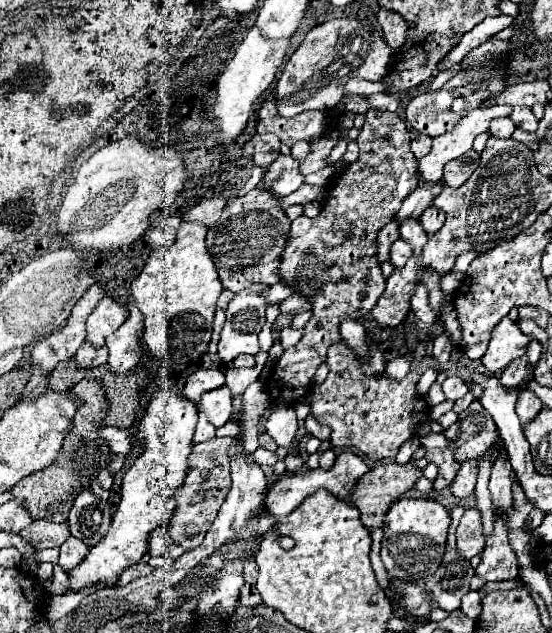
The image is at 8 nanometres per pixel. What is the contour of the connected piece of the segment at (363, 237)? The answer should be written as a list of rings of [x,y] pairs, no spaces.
[[[370,109],[356,143],[360,147],[360,159],[332,179],[334,187],[326,209],[314,219],[306,215],[294,219],[288,233],[280,277],[284,283],[314,297],[314,315],[306,323],[304,337],[298,345],[284,349],[276,361],[280,367],[268,379],[274,401],[272,409],[274,405],[294,403],[306,395],[318,365],[326,361],[328,347],[340,339],[340,321],[366,317],[386,289],[386,279],[376,257],[376,235],[396,217],[402,201],[418,187],[418,161],[410,151],[410,129],[406,121],[390,111]]]

